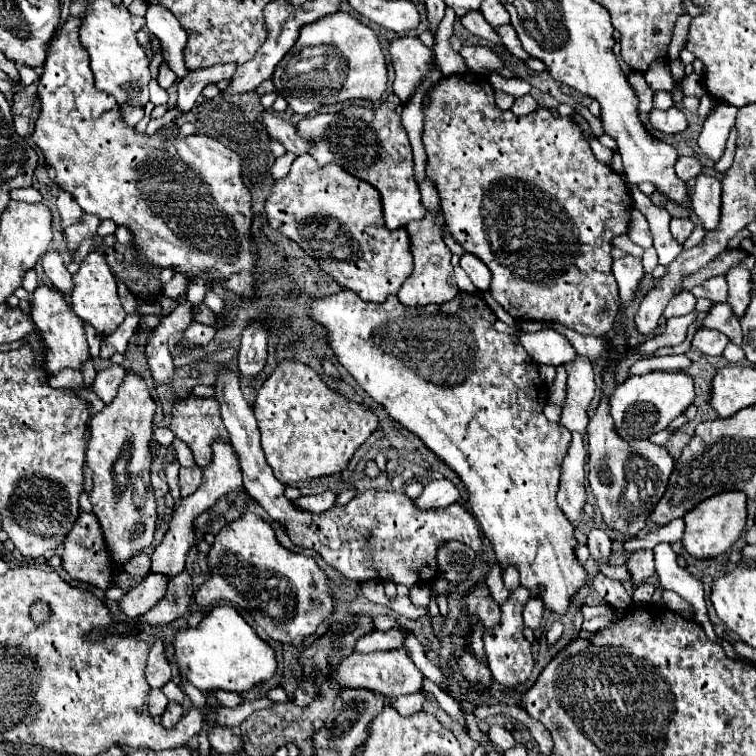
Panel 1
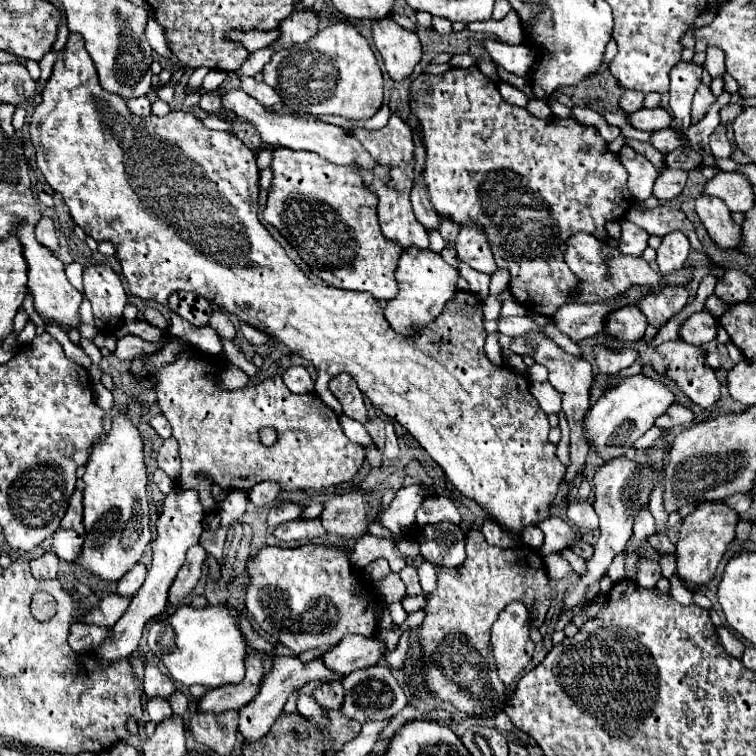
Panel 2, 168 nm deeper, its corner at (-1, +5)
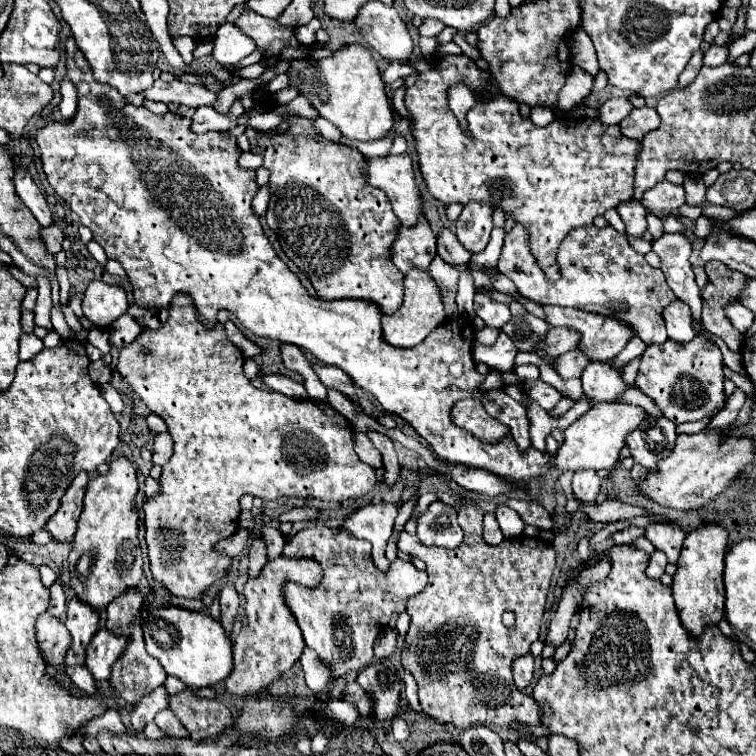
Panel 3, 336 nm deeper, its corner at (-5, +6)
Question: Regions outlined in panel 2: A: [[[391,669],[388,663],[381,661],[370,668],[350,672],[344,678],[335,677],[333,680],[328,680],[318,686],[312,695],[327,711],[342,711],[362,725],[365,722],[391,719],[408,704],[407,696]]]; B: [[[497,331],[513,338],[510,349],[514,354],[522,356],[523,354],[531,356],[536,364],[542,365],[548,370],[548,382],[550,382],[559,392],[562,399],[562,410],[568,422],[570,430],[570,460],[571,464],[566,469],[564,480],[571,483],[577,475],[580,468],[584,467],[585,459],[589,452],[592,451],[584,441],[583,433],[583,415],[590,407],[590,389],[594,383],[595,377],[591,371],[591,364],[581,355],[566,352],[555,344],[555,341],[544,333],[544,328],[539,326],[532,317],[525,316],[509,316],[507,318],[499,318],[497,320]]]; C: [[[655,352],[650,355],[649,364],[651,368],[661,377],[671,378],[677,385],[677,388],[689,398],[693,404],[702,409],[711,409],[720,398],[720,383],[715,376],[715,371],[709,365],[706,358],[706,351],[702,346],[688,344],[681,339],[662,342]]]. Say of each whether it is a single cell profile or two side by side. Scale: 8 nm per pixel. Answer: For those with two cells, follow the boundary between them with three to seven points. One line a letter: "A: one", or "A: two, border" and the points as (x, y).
A: two, border (341, 678), (344, 696), (342, 705), (339, 708), (340, 710)
B: two, border (543, 333), (531, 330), (524, 335), (516, 335), (513, 338)
C: one

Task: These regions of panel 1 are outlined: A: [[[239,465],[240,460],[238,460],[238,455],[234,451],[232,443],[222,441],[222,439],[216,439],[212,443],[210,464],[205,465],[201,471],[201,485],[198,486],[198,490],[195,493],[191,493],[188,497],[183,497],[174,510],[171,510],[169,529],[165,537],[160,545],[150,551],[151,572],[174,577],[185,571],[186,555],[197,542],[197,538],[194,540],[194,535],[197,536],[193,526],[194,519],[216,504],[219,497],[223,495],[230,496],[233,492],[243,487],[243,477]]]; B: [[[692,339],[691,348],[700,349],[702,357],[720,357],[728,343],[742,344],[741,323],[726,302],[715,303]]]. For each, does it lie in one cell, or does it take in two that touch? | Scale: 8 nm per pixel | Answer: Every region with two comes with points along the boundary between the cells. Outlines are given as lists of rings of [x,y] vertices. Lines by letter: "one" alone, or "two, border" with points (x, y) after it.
A: one
B: two, border (701, 328), (707, 327), (720, 330), (731, 341)

